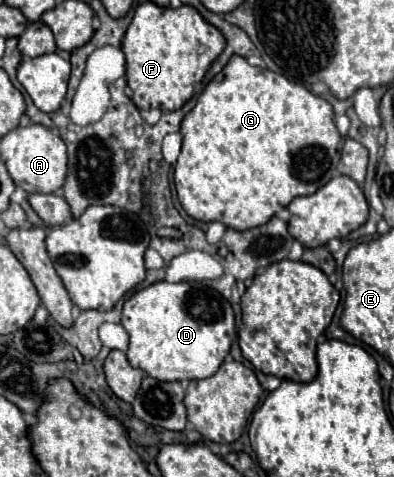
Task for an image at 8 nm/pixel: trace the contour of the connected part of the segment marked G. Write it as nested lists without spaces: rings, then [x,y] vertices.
[[[234,55],[228,65],[206,85],[196,107],[182,121],[182,153],[173,167],[173,182],[184,211],[198,221],[220,221],[244,231],[266,223],[294,197],[312,195],[326,185],[340,161],[342,137],[334,125],[332,105],[312,95],[302,84],[284,75],[252,67]]]

